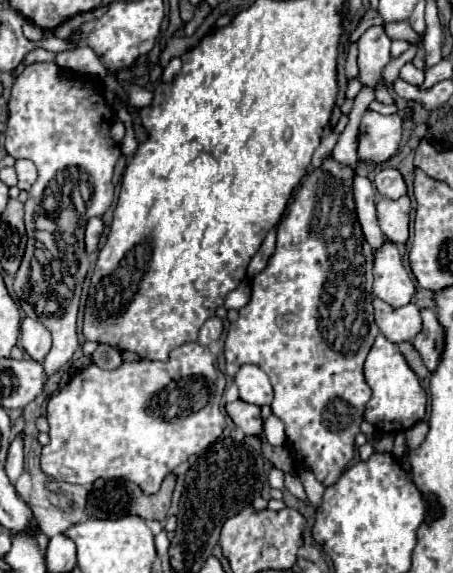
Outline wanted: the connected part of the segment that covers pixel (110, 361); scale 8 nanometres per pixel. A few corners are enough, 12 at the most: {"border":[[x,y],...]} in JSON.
{"border":[[97,346],[93,362],[103,370],[115,370],[123,358],[111,346]]}

